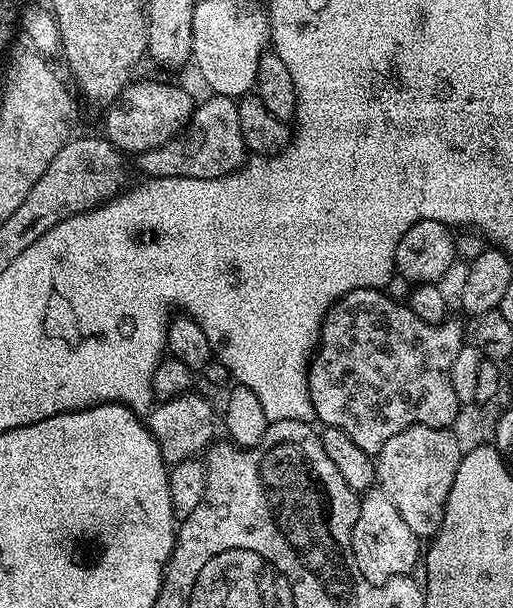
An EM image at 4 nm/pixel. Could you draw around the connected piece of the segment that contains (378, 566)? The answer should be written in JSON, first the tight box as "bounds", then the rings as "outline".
{"bounds":[351,485,421,585],"outline":[[[378,485],[362,492],[357,521],[351,534],[351,552],[357,569],[361,577],[365,577],[365,581],[382,585],[388,583],[390,579],[411,575],[421,559],[419,543],[421,543],[420,536],[415,535],[413,529],[409,529],[409,525],[405,525],[401,513],[397,513],[397,505],[389,501],[387,494]]]}

